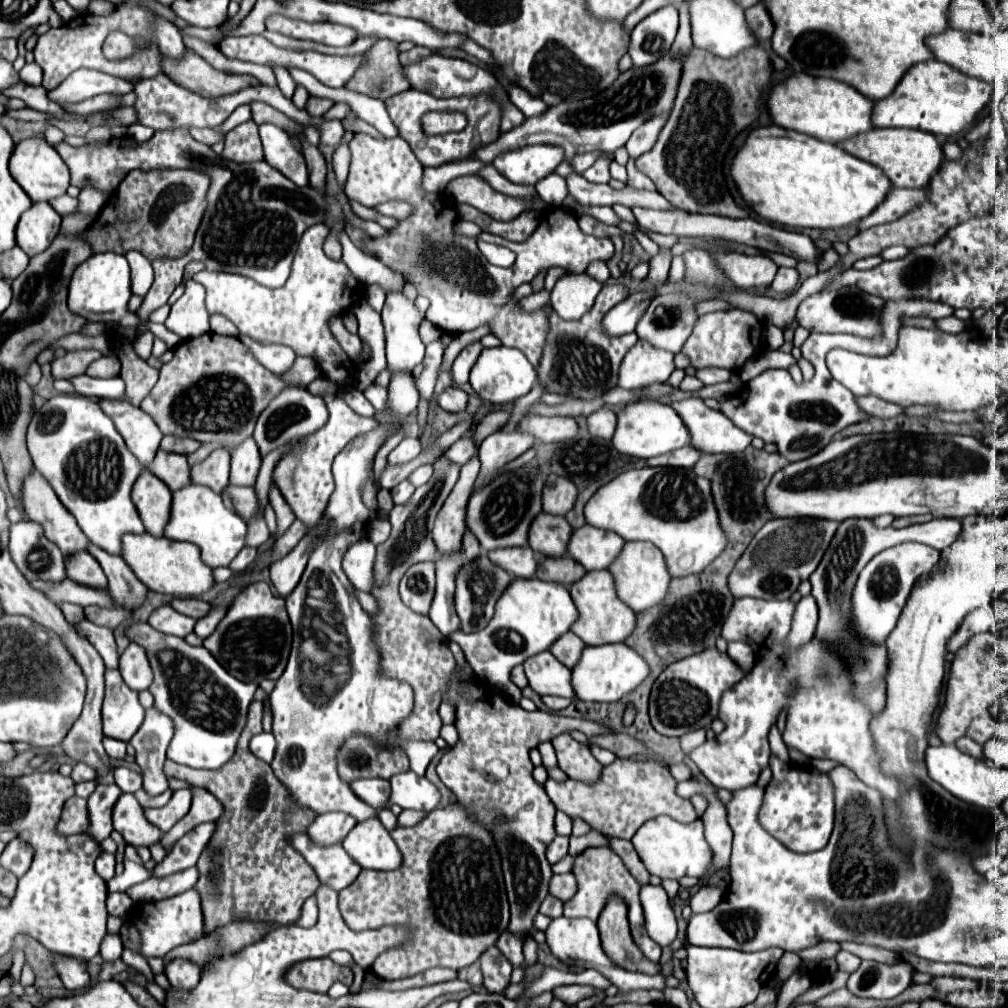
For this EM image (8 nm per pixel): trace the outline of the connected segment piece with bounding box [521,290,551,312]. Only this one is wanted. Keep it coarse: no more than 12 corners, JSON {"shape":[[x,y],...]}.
{"shape":[[547,290],[521,298],[521,306],[529,312],[549,302]]}

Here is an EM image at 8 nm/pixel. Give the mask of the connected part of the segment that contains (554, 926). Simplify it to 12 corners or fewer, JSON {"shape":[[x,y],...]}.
{"shape":[[553,918],[551,952],[607,976],[619,994],[665,988],[661,974],[619,968],[589,918]]}

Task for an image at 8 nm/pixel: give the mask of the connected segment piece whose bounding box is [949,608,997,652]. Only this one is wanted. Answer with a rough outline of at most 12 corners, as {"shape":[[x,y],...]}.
{"shape":[[993,608],[969,612],[949,642],[951,652],[971,636],[989,632],[995,624]]}

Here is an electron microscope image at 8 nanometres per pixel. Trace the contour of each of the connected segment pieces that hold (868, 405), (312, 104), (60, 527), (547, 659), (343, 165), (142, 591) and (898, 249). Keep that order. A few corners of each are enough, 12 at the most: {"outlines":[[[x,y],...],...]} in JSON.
{"outlines":[[[861,396],[857,402],[875,418],[903,414],[899,404],[877,396]],[[311,96],[307,112],[323,116],[333,100]],[[35,468],[23,480],[21,504],[63,554],[89,540]],[[551,652],[523,664],[539,694],[575,700],[571,670]],[[340,144],[333,154],[333,171],[340,185],[347,179],[350,151]],[[89,544],[117,604],[135,610],[147,594],[121,556]],[[889,246],[881,252],[883,260],[903,258],[905,246]]]}

